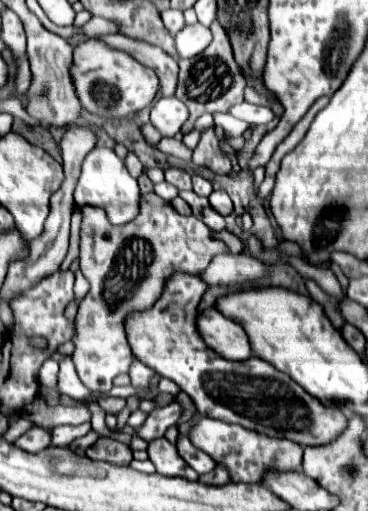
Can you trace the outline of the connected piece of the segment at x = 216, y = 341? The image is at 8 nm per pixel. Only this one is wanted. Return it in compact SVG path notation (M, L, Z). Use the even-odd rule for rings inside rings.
M206 309L198 315L200 335L216 353L232 361L246 361L254 355L242 325L224 317L218 309Z

